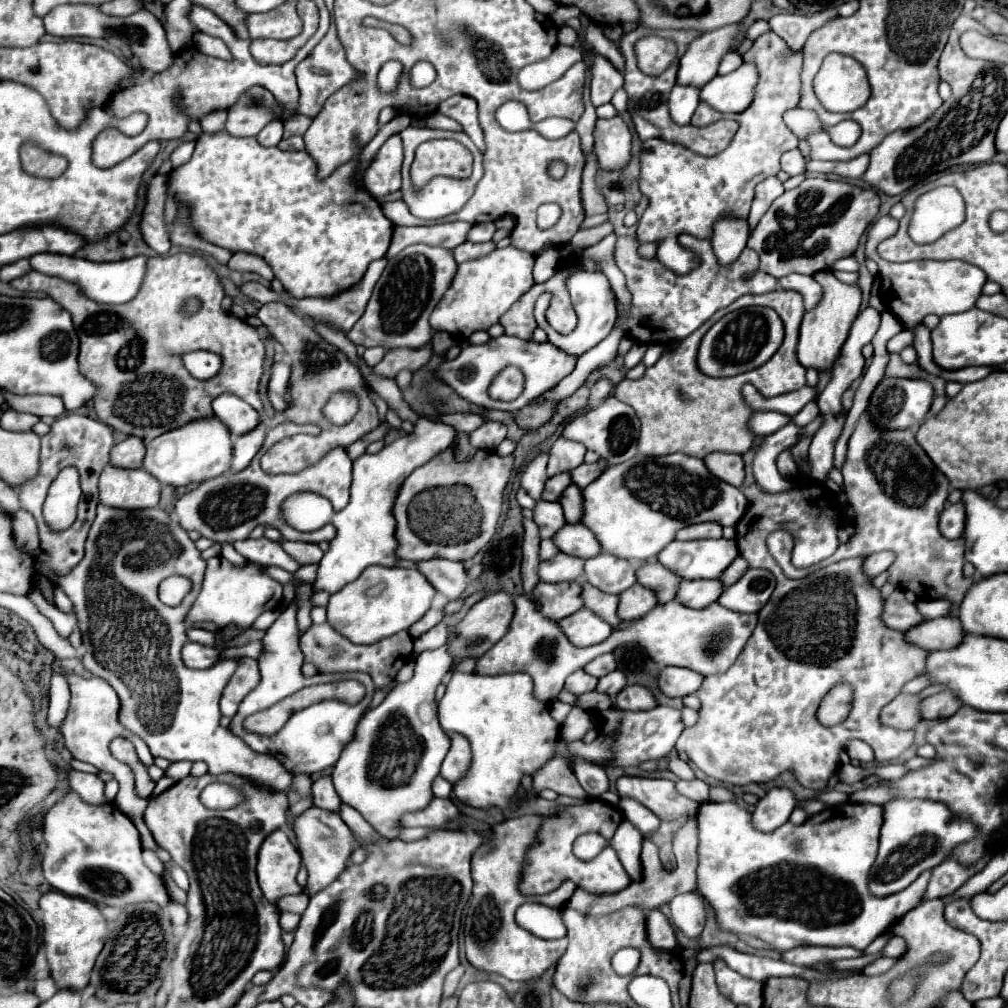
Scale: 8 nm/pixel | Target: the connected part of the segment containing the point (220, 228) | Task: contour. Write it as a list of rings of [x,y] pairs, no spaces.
[[[225,129],[217,133],[201,133],[191,161],[169,173],[163,213],[165,225],[171,227],[181,209],[187,209],[191,227],[201,239],[229,249],[231,253],[263,251],[263,259],[273,269],[275,279],[279,279],[293,297],[337,297],[363,279],[371,261],[385,257],[393,235],[393,223],[383,215],[381,205],[367,189],[357,185],[361,151],[363,147],[329,179],[317,181],[315,161],[307,151],[263,147],[257,137],[233,137]]]

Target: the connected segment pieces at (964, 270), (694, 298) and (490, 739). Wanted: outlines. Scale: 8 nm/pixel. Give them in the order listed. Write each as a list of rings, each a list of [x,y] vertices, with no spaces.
[[[885,215],[877,217],[871,223],[869,235],[867,235],[867,257],[877,261],[879,265],[879,297],[885,303],[885,307],[899,319],[903,329],[915,327],[925,315],[935,313],[939,317],[949,313],[961,313],[975,307],[977,297],[981,295],[981,287],[987,281],[987,275],[983,269],[965,263],[965,261],[911,261],[911,263],[889,263],[879,257],[877,245],[879,239],[889,239],[897,233],[899,221]]]
[[[679,235],[679,243],[693,249],[701,257],[701,267],[687,273],[677,275],[663,265],[659,265],[657,259],[641,259],[637,255],[637,239],[631,237],[631,252],[629,253],[630,236],[618,237],[615,244],[614,259],[619,269],[627,277],[627,285],[633,293],[631,311],[625,321],[621,321],[623,329],[637,337],[641,343],[671,343],[675,339],[685,339],[693,331],[697,331],[715,311],[731,305],[735,299],[747,293],[769,293],[777,289],[777,279],[769,273],[759,271],[759,255],[753,249],[745,249],[735,261],[735,265],[729,265],[727,269],[717,265],[717,259],[711,249],[711,241],[697,239],[693,235]]]
[[[455,673],[439,701],[438,720],[445,731],[461,733],[473,749],[473,765],[465,779],[453,785],[457,799],[475,809],[507,807],[525,773],[533,775],[545,761],[555,757],[557,721],[545,713],[547,705],[535,701],[527,673],[505,673],[485,677],[477,673]]]

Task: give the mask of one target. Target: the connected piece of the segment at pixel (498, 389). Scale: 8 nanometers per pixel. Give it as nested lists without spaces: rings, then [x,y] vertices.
[[[507,367],[505,371],[501,371],[499,379],[495,379],[489,389],[491,397],[503,401],[515,399],[521,391],[523,391],[523,375],[515,367]]]

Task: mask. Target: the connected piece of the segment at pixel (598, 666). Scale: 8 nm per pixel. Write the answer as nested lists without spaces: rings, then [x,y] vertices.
[[[611,653],[599,655],[599,657],[595,657],[593,661],[589,661],[589,663],[585,665],[585,669],[587,669],[587,671],[603,671],[603,673],[589,673],[589,675],[593,675],[593,677],[603,677],[603,675],[607,675],[607,673],[611,673],[611,671],[615,669],[615,657],[613,657]]]

